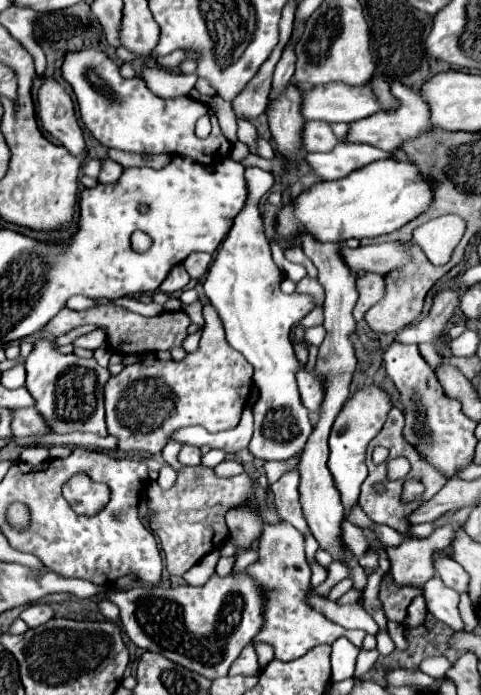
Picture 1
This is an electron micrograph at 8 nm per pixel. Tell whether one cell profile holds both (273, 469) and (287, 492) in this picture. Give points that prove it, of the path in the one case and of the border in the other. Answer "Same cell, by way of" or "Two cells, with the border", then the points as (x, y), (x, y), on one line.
Two cells, with the border (270, 484), (276, 483), (285, 473), (297, 469)

